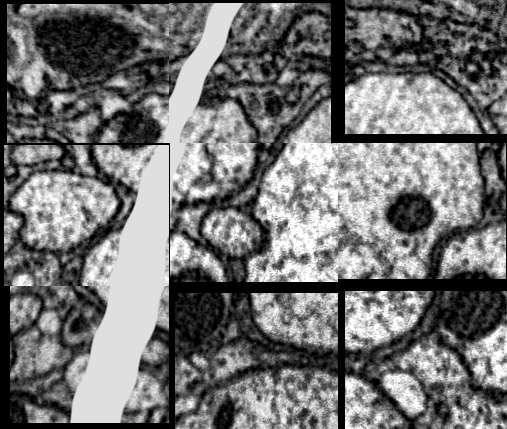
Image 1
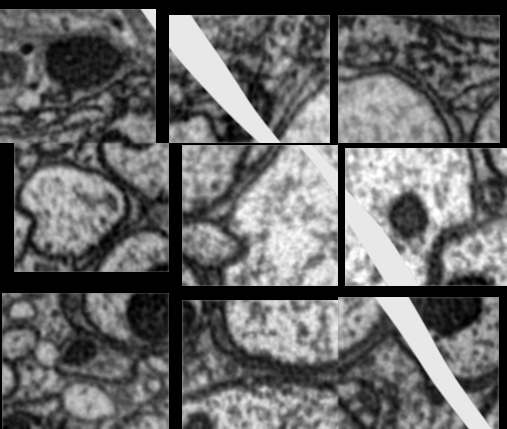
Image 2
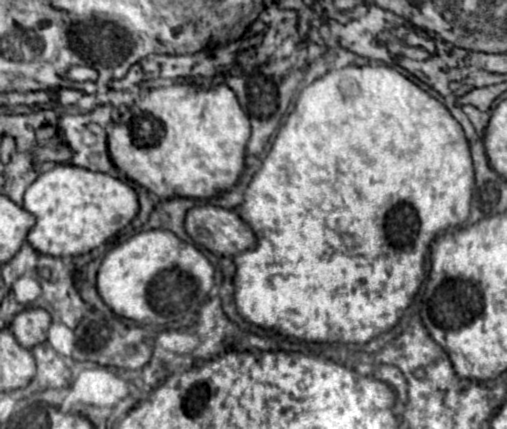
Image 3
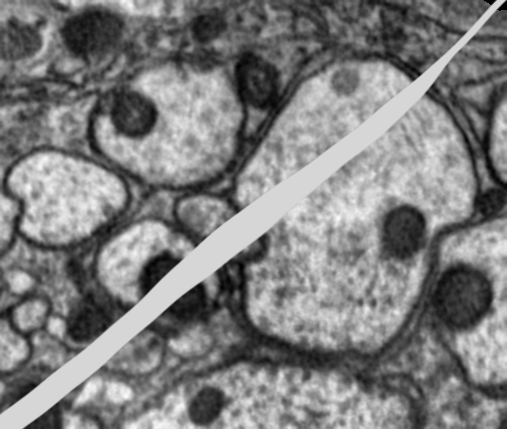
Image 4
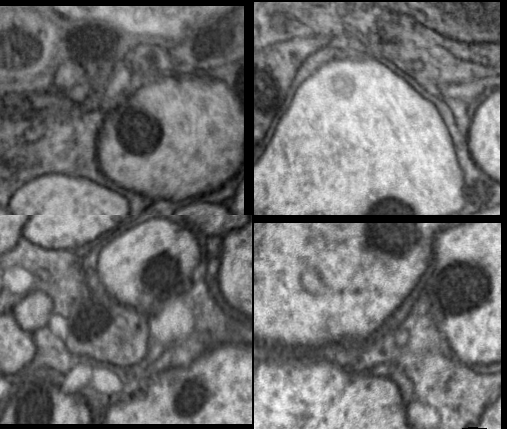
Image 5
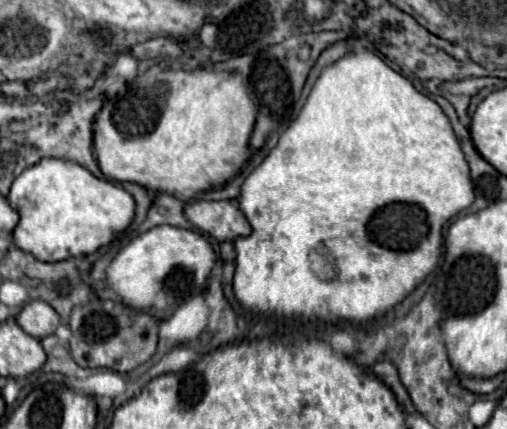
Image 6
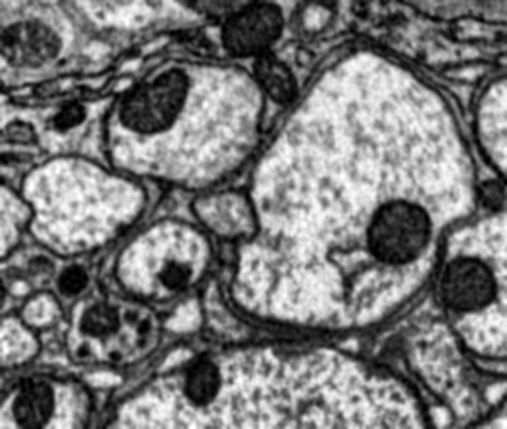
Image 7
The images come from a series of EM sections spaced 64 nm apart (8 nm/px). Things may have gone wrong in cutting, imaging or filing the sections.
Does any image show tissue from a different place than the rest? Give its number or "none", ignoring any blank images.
none

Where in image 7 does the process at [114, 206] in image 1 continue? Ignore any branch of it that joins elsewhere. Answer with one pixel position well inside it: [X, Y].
[77, 208]

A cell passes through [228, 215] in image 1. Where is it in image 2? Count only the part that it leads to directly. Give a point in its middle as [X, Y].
[205, 242]

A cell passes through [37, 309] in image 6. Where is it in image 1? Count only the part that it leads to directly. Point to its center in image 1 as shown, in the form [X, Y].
[20, 312]

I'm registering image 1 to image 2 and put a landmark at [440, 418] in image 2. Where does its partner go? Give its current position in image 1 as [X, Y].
[487, 415]

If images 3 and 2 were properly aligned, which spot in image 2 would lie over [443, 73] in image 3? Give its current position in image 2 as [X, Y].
[438, 66]

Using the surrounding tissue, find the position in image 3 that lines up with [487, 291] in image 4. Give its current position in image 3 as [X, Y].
[482, 297]

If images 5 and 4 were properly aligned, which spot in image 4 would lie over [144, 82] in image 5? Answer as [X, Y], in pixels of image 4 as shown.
[143, 64]

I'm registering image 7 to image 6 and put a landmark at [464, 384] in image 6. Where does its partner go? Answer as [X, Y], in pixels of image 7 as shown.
[478, 366]

